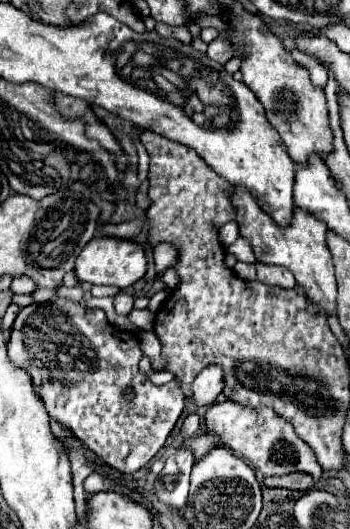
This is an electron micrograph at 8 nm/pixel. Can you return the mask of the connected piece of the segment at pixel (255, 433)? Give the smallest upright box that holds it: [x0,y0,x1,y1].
[204,399,322,479]

